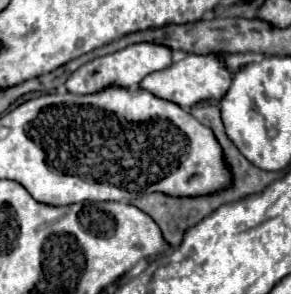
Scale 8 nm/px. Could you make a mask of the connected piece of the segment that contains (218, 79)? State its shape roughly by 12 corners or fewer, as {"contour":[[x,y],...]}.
{"contour":[[189,53],[139,85],[181,107],[221,99],[227,55]]}

